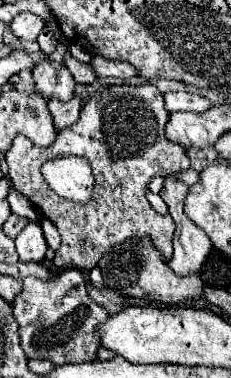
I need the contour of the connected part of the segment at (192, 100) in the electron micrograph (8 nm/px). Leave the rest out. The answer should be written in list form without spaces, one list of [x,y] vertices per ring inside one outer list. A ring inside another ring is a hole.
[[[166,92],[164,102],[168,112],[206,112],[212,106],[210,100],[192,92]]]

